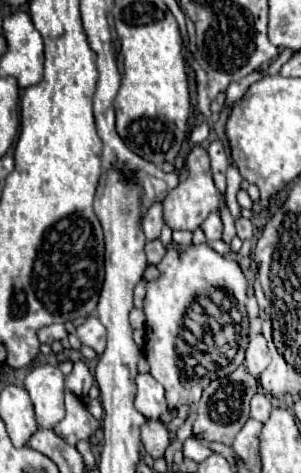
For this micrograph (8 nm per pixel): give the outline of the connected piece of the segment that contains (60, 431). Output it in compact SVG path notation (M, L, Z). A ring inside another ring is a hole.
M66 389L66 417L54 427L54 433L64 437L70 445L76 445L78 441L90 441L98 429L100 421L88 413L86 403Z

